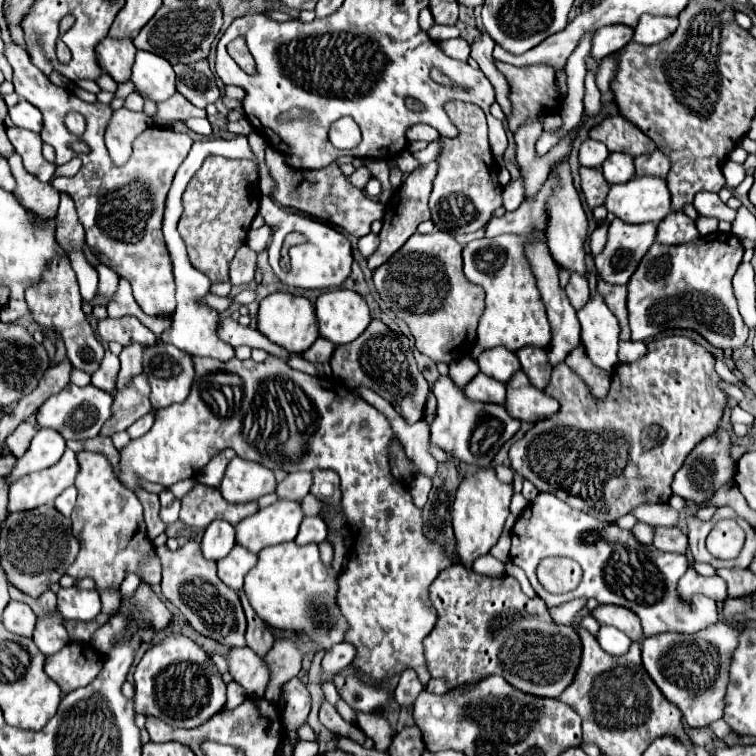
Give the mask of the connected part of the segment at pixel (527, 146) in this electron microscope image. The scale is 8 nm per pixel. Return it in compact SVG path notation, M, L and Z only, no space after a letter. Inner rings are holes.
M525 123L517 129L515 143L517 143L517 163L521 167L521 173L525 175L525 197L529 197L535 195L537 187L541 187L541 183L547 179L551 165L567 155L571 137L567 135L545 157L537 157L535 155L537 139L533 139L533 123Z

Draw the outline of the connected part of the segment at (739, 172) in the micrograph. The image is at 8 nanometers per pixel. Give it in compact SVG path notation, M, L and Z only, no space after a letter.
M727 161L725 167L723 167L723 175L725 175L725 179L727 179L727 187L729 187L729 189L735 189L737 185L743 183L743 179L745 179L747 173L745 173L745 167L743 167L741 163Z

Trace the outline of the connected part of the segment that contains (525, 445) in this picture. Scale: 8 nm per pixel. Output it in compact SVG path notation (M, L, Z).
M671 335L671 337L663 337L663 339L655 339L655 341L649 341L647 343L647 353L643 355L643 359L635 361L635 363L619 363L615 367L615 375L610 386L610 391L607 393L605 399L597 399L593 397L593 393L589 391L589 387L583 383L581 377L577 377L565 363L559 363L553 367L553 375L551 375L551 381L549 381L549 387L545 387L545 393L549 393L551 397L559 399L561 403L561 411L547 417L547 419L541 419L537 421L519 441L515 441L509 449L509 459L511 459L511 467L513 471L521 473L527 481L535 483L535 487L539 491L547 491L547 493L553 493L555 497L559 497L561 501L565 501L567 505L571 505L573 509L579 509L579 511L585 511L585 513L591 513L593 517L601 519L601 521L607 521L607 523L613 523L615 519L619 519L621 515L627 515L631 509L635 509L637 505L643 505L643 503L659 503L659 501L667 501L671 497L671 483L673 483L673 475L681 469L681 463L685 461L685 457L691 453L691 449L705 437L705 435L711 435L717 427L719 427L719 421L721 421L721 415L723 415L723 407L725 407L725 399L727 395L717 387L717 381L719 381L719 375L715 373L713 369L713 355L697 345L695 341L691 341L689 337L679 337L679 335Z

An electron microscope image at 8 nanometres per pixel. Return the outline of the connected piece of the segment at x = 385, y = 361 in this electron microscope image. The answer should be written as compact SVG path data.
M373 319L371 325L365 329L365 335L361 335L361 339L355 339L345 347L335 349L331 357L331 369L333 375L341 379L349 389L369 387L371 391L387 399L407 423L417 423L423 419L429 383L417 369L413 349L415 345L409 337L393 333L381 319Z

